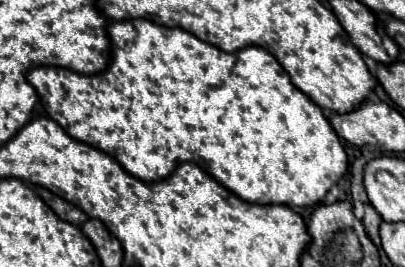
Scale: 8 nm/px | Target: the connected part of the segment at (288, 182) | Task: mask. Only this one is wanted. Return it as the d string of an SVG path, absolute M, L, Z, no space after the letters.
M147 19L111 21L107 33L111 37L111 63L109 63L107 71L101 71L95 75L81 75L81 73L75 73L75 71L63 69L63 67L37 67L27 75L27 79L39 93L39 99L41 99L47 115L55 123L59 123L67 131L67 135L111 155L135 179L141 179L145 183L157 183L157 181L163 181L165 177L169 177L179 163L193 161L193 163L199 163L221 185L225 185L229 191L233 191L237 197L241 197L249 203L261 203L261 205L281 203L281 205L289 205L289 207L311 207L311 205L321 203L323 197L327 195L327 191L335 183L339 183L341 177L345 177L347 167L349 167L347 153L345 153L335 129L331 127L329 119L325 117L323 109L291 83L287 71L263 47L245 47L241 51L227 53L215 45L209 45L209 43L197 39L195 35L191 35L183 29L167 29L167 27L155 25Z

